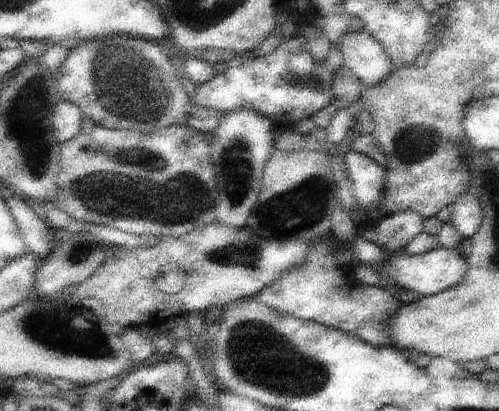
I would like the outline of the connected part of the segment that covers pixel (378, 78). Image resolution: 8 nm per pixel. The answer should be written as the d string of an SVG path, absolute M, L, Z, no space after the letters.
M350 31L343 35L340 52L343 65L365 85L384 82L394 68L381 44L364 31Z

